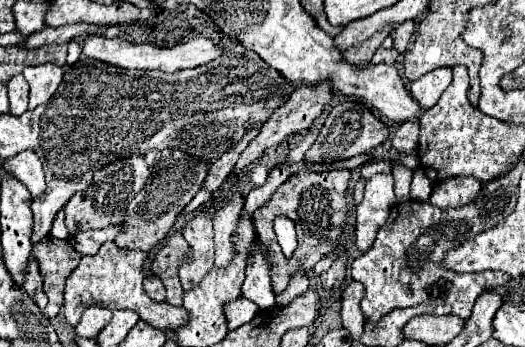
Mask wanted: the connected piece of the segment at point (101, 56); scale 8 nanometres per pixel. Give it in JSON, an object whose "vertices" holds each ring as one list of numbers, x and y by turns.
{"vertices":[[88,36,84,40,84,56,100,60,104,64,112,64,118,68,126,70,160,70,160,72,178,72,184,68,196,68,200,64,208,64,210,60,218,58,222,50,216,46,216,42,202,38,202,36,192,36,190,40,176,44,172,48,158,48,150,44,130,44,122,38,104,38,104,36]]}

